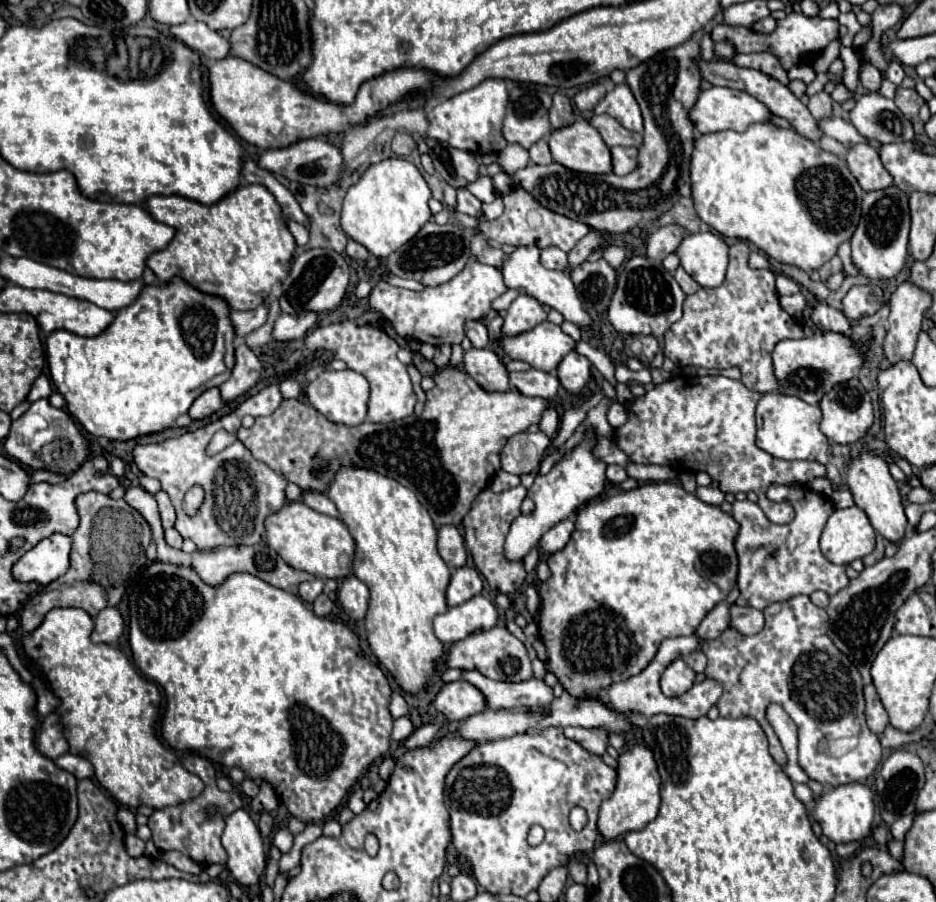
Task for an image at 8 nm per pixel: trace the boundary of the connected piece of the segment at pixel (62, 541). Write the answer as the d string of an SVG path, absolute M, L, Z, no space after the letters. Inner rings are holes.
M49 535L27 551L15 565L13 577L19 581L35 581L47 585L69 569L73 539L69 535Z

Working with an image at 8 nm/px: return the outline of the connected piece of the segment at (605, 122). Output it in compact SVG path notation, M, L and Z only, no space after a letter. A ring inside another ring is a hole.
M595 115L591 119L591 125L601 133L603 141L609 147L615 145L623 145L623 147L641 147L643 145L643 137L635 131L627 131L621 123L617 123L611 115Z

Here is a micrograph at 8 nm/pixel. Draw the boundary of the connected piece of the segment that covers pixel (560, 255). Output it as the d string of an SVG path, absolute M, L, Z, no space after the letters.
M547 247L541 251L541 263L547 269L557 269L557 271L565 271L567 269L567 253L557 249L557 247Z

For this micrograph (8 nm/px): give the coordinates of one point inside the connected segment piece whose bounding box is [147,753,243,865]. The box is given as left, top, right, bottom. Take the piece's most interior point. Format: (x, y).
(188, 827)

